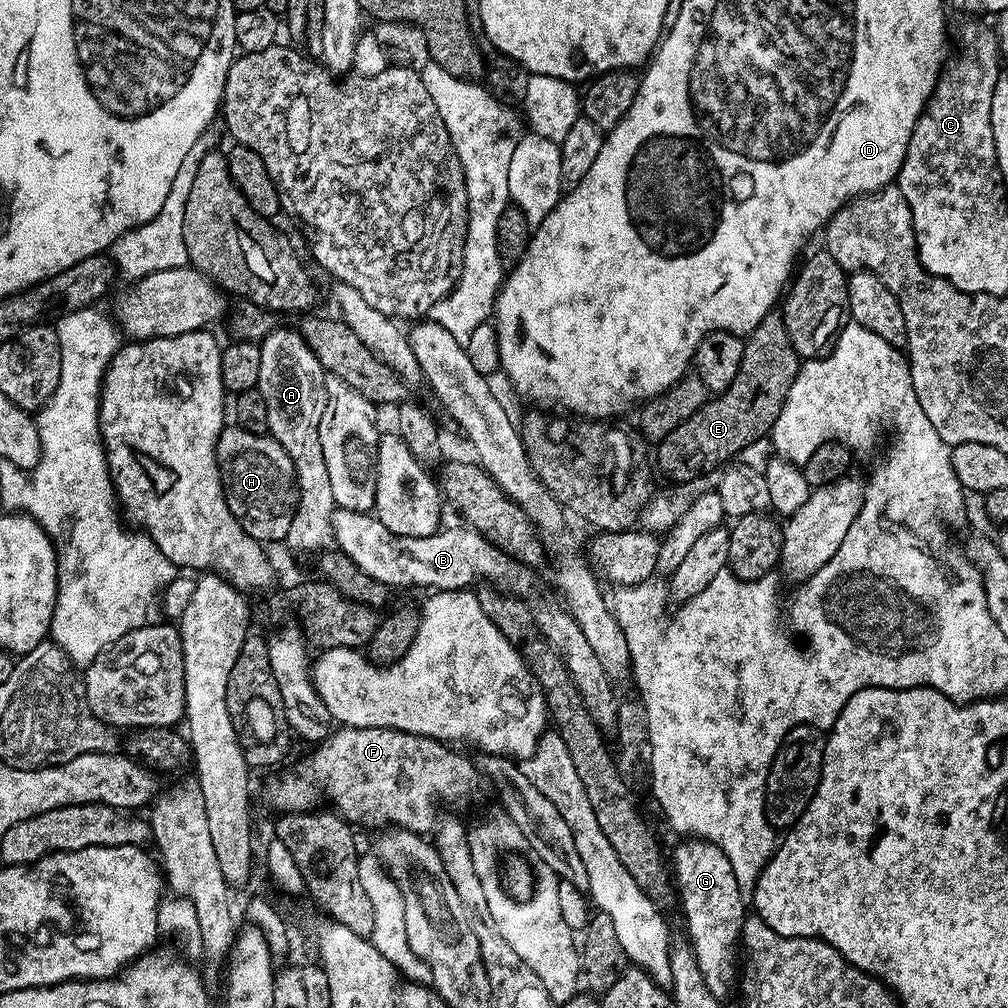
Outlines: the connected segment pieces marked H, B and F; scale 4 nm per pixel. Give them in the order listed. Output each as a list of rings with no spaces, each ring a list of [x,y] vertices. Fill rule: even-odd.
[[[225,426],[216,443],[216,461],[230,512],[251,537],[263,544],[285,541],[299,502],[295,468],[286,450],[268,434],[255,436],[239,426]]]
[[[337,508],[332,513],[332,538],[335,547],[343,555],[352,559],[352,563],[360,567],[367,576],[371,576],[380,584],[391,586],[393,589],[396,587],[464,590],[471,585],[468,584],[471,580],[476,580],[475,582],[487,582],[493,586],[499,586],[512,594],[520,594],[528,584],[527,578],[515,568],[517,565],[514,563],[513,557],[504,548],[497,547],[487,536],[469,526],[461,526],[456,529],[441,527],[429,536],[399,536],[386,530],[386,526],[382,526],[382,522],[375,514]]]
[[[343,726],[337,727],[325,740],[319,741],[315,745],[316,748],[316,764],[311,764],[310,761],[304,760],[301,764],[296,764],[293,768],[285,770],[281,776],[276,776],[264,788],[264,796],[268,799],[268,804],[272,808],[277,808],[277,813],[283,814],[285,812],[294,812],[297,810],[308,810],[313,807],[312,796],[316,796],[320,792],[320,788],[324,791],[324,796],[329,800],[331,807],[335,809],[339,815],[343,816],[345,820],[351,822],[353,825],[359,824],[384,824],[380,826],[395,826],[397,828],[405,828],[408,832],[418,832],[421,834],[428,834],[433,831],[435,822],[438,817],[438,810],[436,810],[436,803],[439,800],[445,800],[448,804],[456,804],[459,800],[464,800],[476,787],[482,783],[482,776],[478,771],[477,765],[472,764],[460,752],[455,752],[455,747],[449,746],[447,743],[434,740],[430,736],[415,736],[409,732],[399,732],[393,728],[346,728]]]

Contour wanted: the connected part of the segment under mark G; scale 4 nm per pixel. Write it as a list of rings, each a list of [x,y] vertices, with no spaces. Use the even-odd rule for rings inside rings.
[[[699,838],[681,839],[676,853],[671,853],[670,868],[674,873],[674,884],[678,889],[678,904],[684,907],[684,920],[688,923],[687,939],[690,941],[694,954],[698,958],[698,966],[702,969],[702,978],[706,978],[706,986],[710,986],[710,994],[721,1002],[732,991],[738,988],[738,960],[736,964],[736,952],[738,956],[738,945],[742,940],[744,931],[744,917],[746,915],[746,897],[738,890],[738,882],[732,873],[730,862],[726,854],[717,844],[711,844],[708,840]]]

